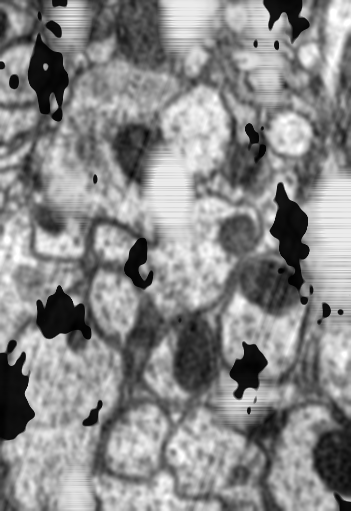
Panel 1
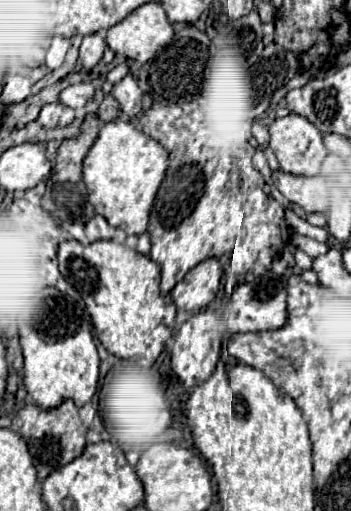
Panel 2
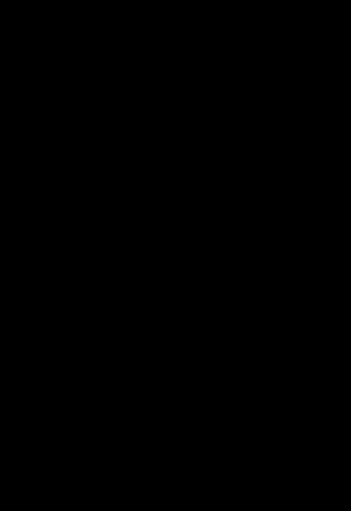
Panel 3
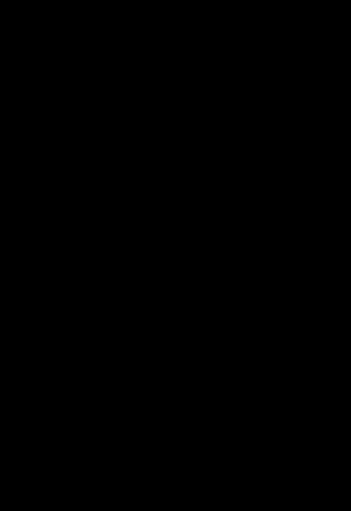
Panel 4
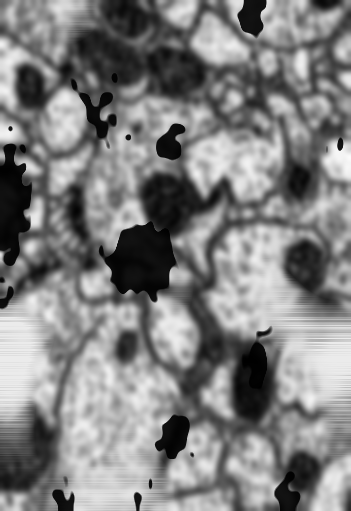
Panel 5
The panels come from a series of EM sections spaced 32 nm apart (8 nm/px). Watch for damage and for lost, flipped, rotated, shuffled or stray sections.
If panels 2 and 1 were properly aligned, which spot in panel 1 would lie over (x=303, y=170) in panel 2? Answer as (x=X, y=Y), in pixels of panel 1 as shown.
(x=11, y=99)

